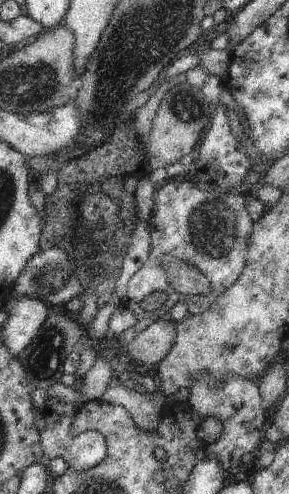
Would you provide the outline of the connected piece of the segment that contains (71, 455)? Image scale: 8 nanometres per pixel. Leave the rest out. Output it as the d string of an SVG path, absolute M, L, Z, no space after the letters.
M58 403L42 412L40 416L46 421L46 428L40 432L41 448L43 449L42 460L51 460L61 457L70 468L78 472L83 472L97 466L106 457L108 448L106 438L96 430L86 430L85 432L73 433L71 429L76 408L73 404Z

